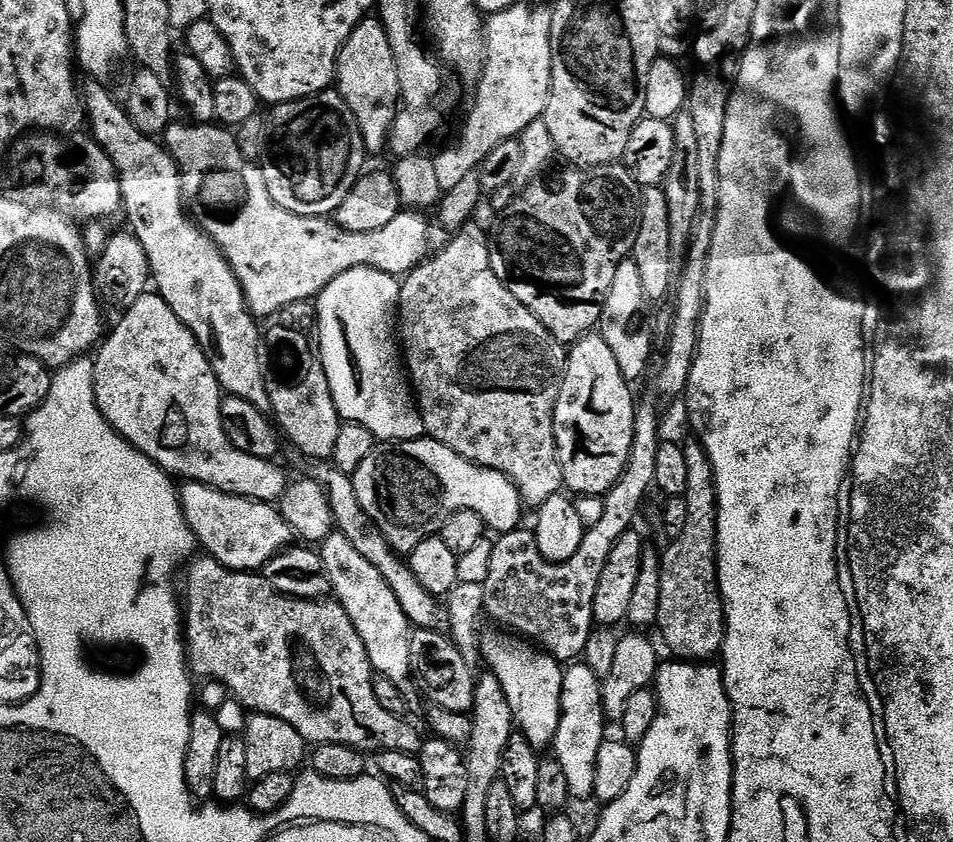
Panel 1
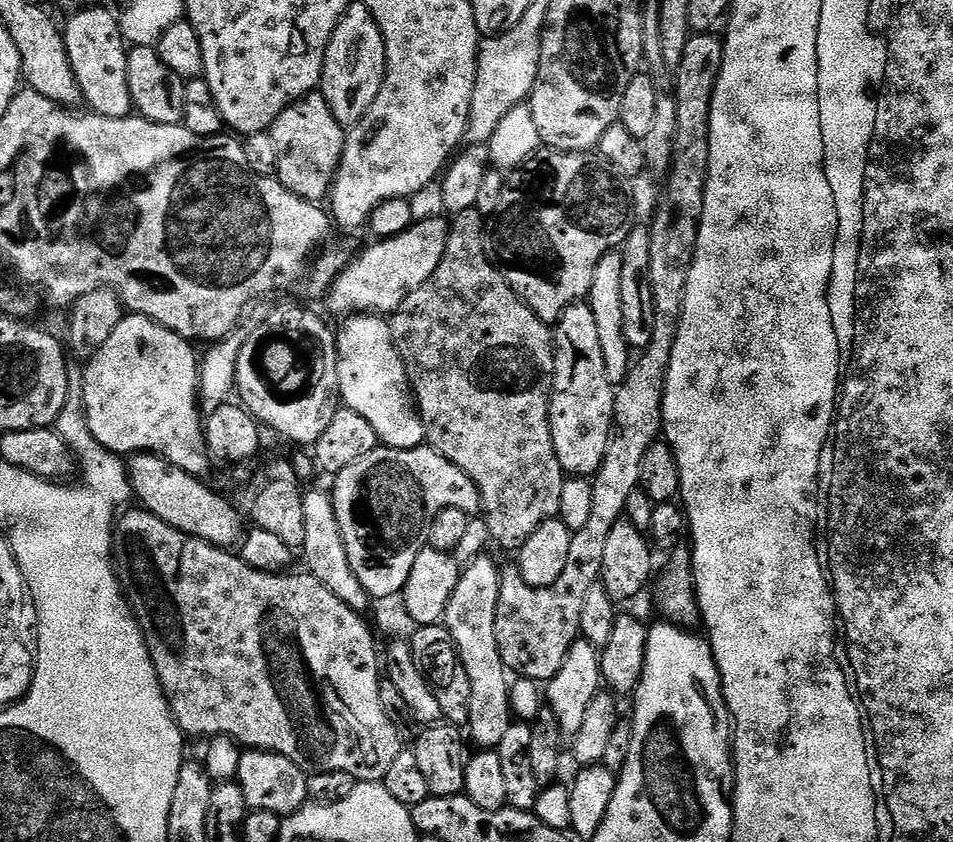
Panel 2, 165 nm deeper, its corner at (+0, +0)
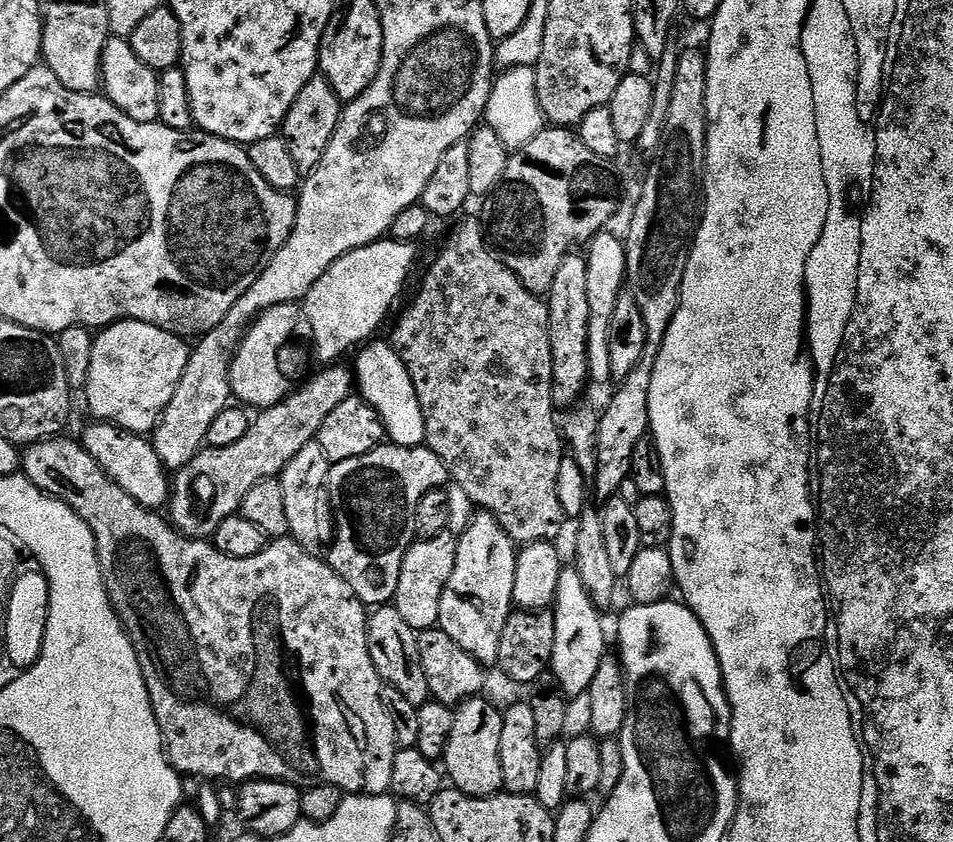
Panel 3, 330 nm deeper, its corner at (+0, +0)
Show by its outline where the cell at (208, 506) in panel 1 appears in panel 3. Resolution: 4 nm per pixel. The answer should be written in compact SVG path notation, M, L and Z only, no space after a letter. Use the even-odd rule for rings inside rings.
M92 422L82 437L86 451L115 484L122 486L122 490L126 490L130 498L138 501L140 507L160 510L170 499L170 476L164 465L160 463L155 447L144 440L147 439L143 435L123 432L120 428L115 428L113 424L103 422Z

